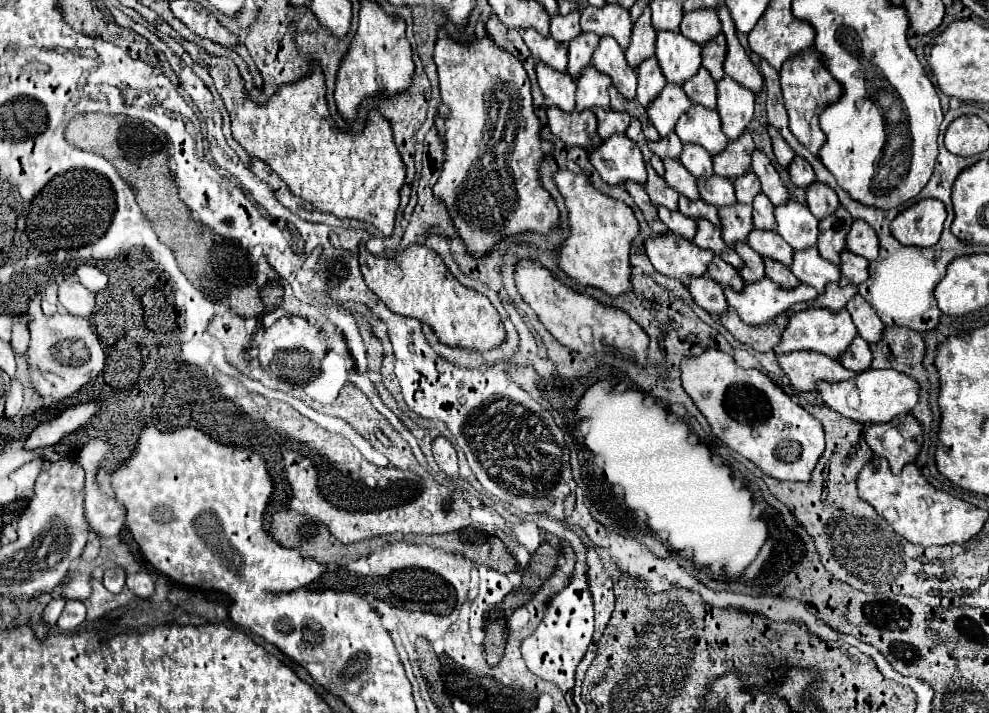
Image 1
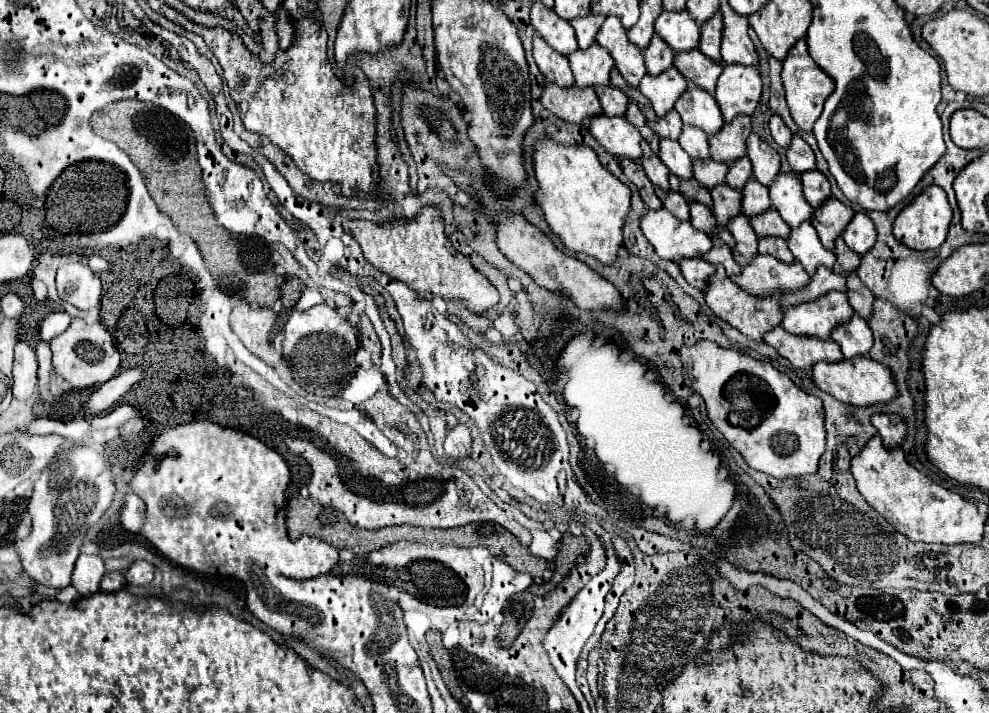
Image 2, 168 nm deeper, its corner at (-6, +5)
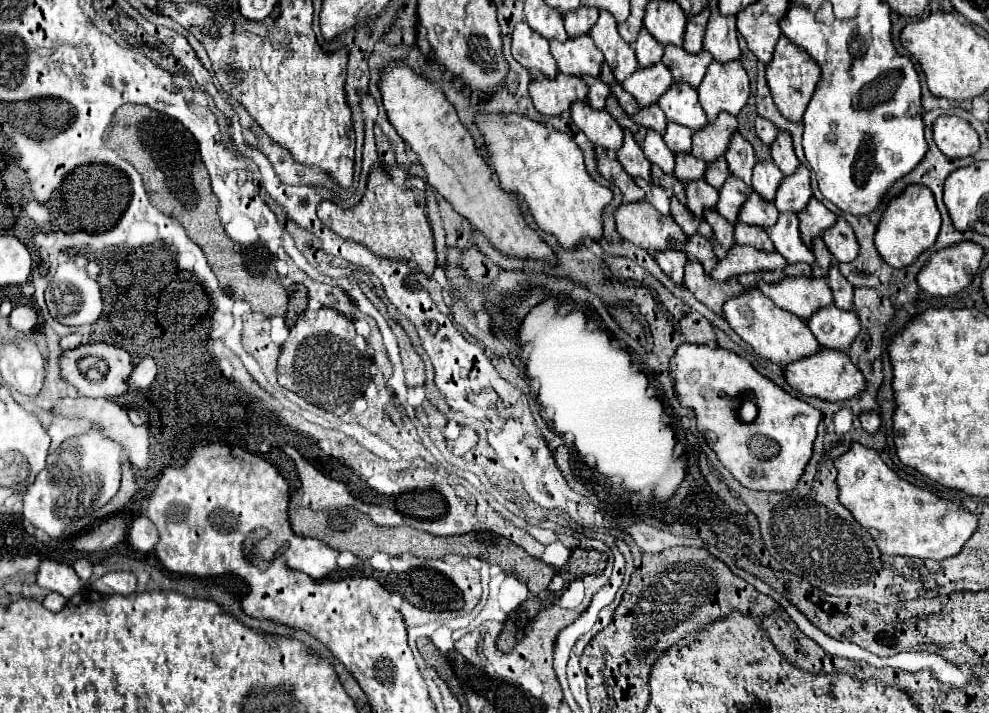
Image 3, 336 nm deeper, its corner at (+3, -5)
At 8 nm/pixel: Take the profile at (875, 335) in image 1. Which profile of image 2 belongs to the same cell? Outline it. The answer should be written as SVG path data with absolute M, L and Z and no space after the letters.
M855 271L853 275L847 275L847 297L849 297L849 305L853 307L853 311L857 311L863 319L871 317L875 295L861 283L861 279L857 279Z

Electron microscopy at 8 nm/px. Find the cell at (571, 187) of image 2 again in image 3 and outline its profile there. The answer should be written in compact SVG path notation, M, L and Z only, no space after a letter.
M482 115L478 127L502 189L528 205L530 215L544 233L554 235L568 251L576 251L586 239L600 241L604 231L602 215L612 203L614 193L590 177L582 151L570 135L552 131L524 115Z

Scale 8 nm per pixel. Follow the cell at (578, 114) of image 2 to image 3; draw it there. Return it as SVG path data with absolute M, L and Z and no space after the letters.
M562 73L552 81L536 75L530 83L530 97L542 115L558 117L570 111L572 103L586 101L588 85L580 77L564 77Z

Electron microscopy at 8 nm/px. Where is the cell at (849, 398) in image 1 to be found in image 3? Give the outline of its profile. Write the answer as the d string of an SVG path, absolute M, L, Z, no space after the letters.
M824 349L820 357L806 357L804 361L794 361L792 365L786 365L784 375L788 385L798 393L818 397L830 403L848 401L866 389L866 379L862 371L850 361L850 357L846 353L828 353L828 349Z

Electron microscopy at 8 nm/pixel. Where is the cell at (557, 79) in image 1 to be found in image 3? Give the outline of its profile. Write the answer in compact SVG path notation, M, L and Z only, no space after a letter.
M518 23L512 33L512 55L524 69L534 69L548 79L554 79L558 73L548 51L548 41L538 33L532 33L526 23Z

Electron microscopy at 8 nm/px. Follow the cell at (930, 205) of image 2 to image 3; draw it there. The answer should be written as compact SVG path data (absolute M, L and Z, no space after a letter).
M910 185L902 195L890 201L874 235L874 245L884 261L892 267L906 267L914 263L926 249L930 249L940 233L940 211L934 203L934 195L924 185Z

